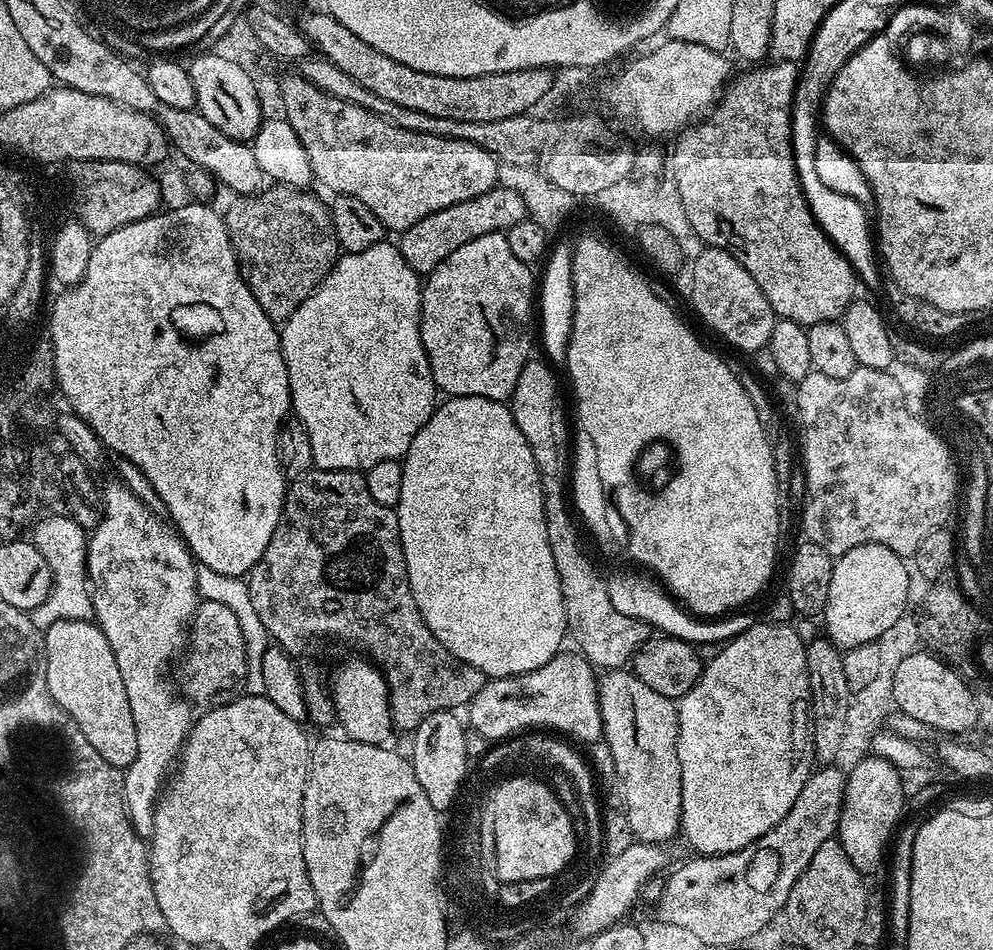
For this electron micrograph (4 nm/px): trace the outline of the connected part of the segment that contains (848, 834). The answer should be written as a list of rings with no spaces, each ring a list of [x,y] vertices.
[[[871,754],[865,755],[846,774],[838,839],[842,850],[846,850],[846,858],[850,858],[865,878],[871,878],[883,864],[885,867],[890,841],[901,823],[900,815],[906,802],[901,777],[902,773],[889,761]]]

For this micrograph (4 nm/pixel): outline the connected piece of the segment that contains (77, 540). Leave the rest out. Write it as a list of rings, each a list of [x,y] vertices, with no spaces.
[[[68,514],[45,515],[35,521],[31,532],[32,543],[36,545],[42,558],[46,558],[52,571],[52,592],[46,598],[46,602],[42,602],[42,606],[38,606],[30,614],[36,627],[47,630],[51,624],[59,620],[92,620],[94,613],[88,578],[89,533]]]

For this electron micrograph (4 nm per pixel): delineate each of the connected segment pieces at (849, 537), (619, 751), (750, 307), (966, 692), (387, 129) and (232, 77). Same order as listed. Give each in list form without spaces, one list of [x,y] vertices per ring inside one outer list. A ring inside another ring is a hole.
[[[856,367],[854,374],[846,374],[846,378],[830,378],[821,372],[806,374],[795,385],[796,388],[796,412],[800,415],[800,444],[804,447],[804,480],[808,483],[808,501],[804,504],[804,532],[809,541],[822,550],[829,552],[833,558],[846,554],[846,550],[854,550],[854,546],[863,544],[877,544],[894,550],[894,554],[905,558],[915,557],[918,546],[922,546],[922,538],[934,530],[945,527],[949,522],[948,515],[952,512],[952,503],[957,503],[958,488],[956,492],[957,461],[952,455],[936,448],[936,443],[931,432],[924,431],[920,424],[916,423],[909,411],[906,410],[906,402],[898,404],[886,404],[882,394],[876,390],[876,380],[872,376],[872,368]]]
[[[608,670],[599,677],[600,717],[604,723],[602,738],[614,754],[616,780],[620,784],[620,796],[629,828],[640,842],[661,842],[675,837],[680,831],[682,810],[682,770],[678,762],[676,739],[680,729],[680,713],[677,705],[658,690],[650,690],[646,682],[639,680],[630,670]]]
[[[707,246],[699,250],[701,252],[693,260],[691,257],[690,260],[690,268],[692,264],[692,304],[696,307],[697,314],[704,319],[704,324],[710,331],[717,332],[726,343],[733,344],[738,351],[749,352],[749,354],[765,351],[778,317],[770,306],[770,302],[766,302],[762,290],[758,290],[758,282],[754,282],[754,278],[746,274],[746,266],[742,266],[742,262],[738,262],[738,258],[734,258],[726,250]]]
[[[917,650],[908,658],[903,658],[891,669],[890,677],[893,680],[895,707],[901,713],[918,718],[940,734],[958,734],[954,732],[968,732],[972,727],[977,727],[977,693],[968,689],[969,681],[960,672],[931,651]]]
[[[296,74],[281,79],[279,85],[284,103],[283,119],[287,120],[294,134],[298,134],[310,158],[313,177],[321,180],[329,188],[329,193],[358,198],[358,202],[370,206],[389,233],[405,232],[414,226],[414,222],[422,222],[426,214],[434,214],[434,210],[446,210],[446,206],[454,206],[454,202],[478,198],[480,194],[497,187],[496,157],[474,142],[396,128],[362,106],[342,102],[342,98],[334,98],[318,90],[318,86]]]
[[[196,56],[187,65],[194,82],[196,108],[222,134],[235,140],[251,141],[262,123],[256,80],[236,60],[228,56]]]

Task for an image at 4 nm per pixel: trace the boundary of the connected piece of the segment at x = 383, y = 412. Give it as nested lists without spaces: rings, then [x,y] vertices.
[[[381,242],[370,246],[370,250],[361,252],[344,252],[337,259],[327,278],[313,290],[290,314],[290,318],[283,321],[280,333],[280,349],[282,358],[286,362],[286,374],[290,382],[290,394],[292,395],[291,411],[295,419],[306,430],[310,438],[310,450],[312,462],[315,467],[326,470],[346,470],[347,472],[363,473],[377,462],[387,460],[400,460],[410,450],[410,442],[422,426],[430,419],[437,407],[438,389],[434,378],[430,374],[430,362],[426,358],[426,350],[422,346],[422,334],[420,333],[420,294],[422,291],[421,273],[415,272],[402,258],[399,247],[395,243]]]

